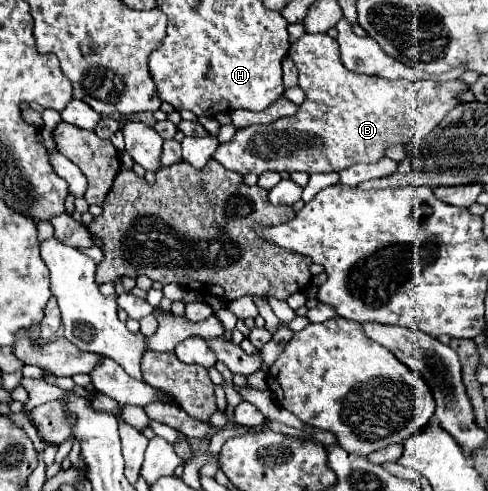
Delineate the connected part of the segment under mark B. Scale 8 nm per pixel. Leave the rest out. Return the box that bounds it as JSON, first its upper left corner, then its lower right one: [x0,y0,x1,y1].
[213,34,469,174]

